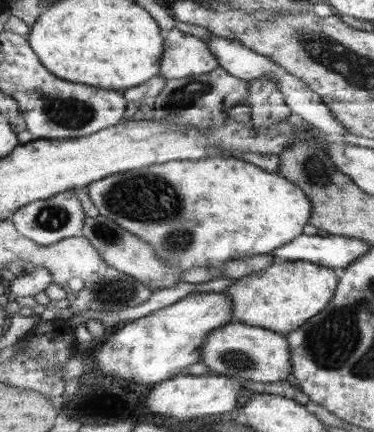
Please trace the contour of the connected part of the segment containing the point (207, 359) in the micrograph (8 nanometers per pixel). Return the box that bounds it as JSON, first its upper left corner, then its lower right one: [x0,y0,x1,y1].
[201,320,293,382]

